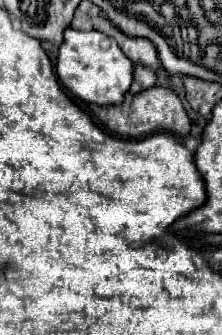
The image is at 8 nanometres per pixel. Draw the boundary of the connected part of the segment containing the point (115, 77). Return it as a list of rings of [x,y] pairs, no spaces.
[[[65,29],[65,41],[57,55],[57,77],[73,97],[95,105],[121,105],[133,83],[133,69],[131,59],[121,51],[113,37],[101,31]]]

